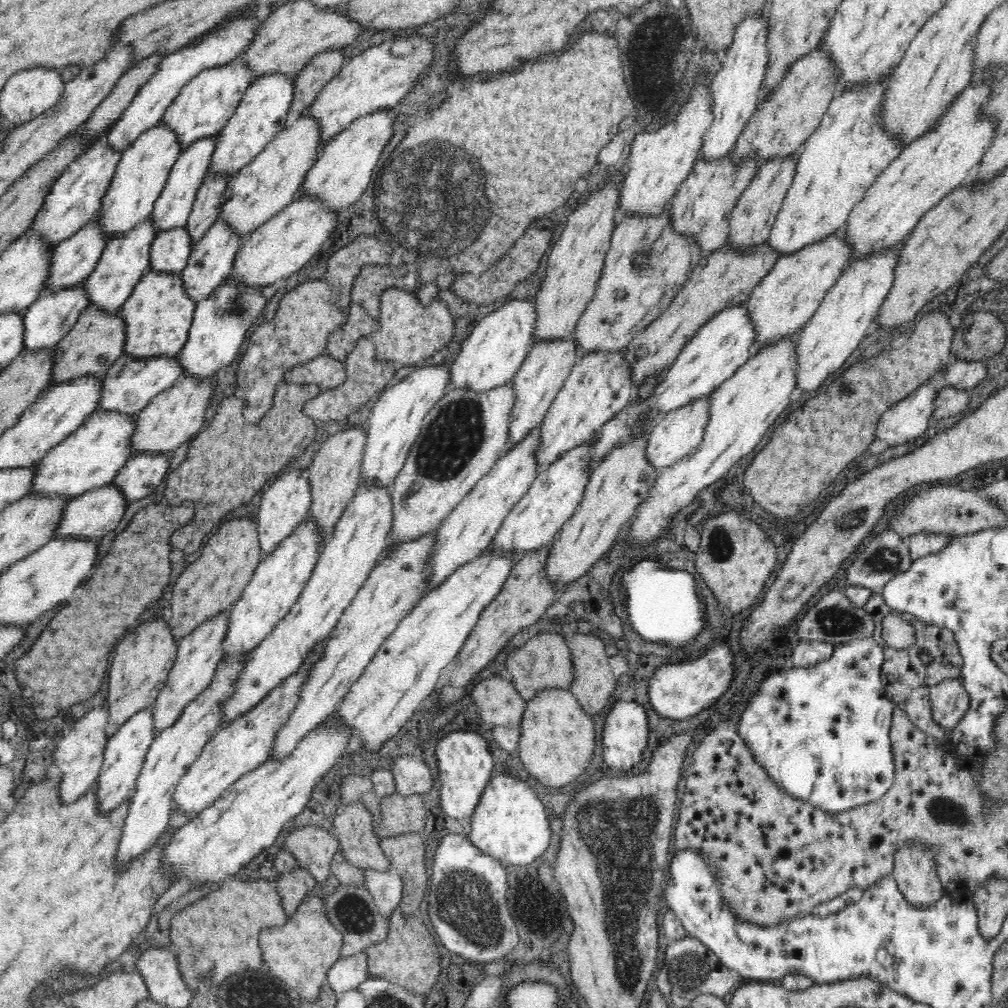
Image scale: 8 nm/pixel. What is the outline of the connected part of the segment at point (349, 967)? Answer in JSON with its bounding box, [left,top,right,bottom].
[327,951,370,994]

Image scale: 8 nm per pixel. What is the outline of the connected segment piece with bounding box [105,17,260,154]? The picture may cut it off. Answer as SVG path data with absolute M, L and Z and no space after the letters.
M257 17L252 18L252 20L236 21L234 24L228 25L227 28L212 33L202 44L196 45L195 48L181 48L164 55L160 62L159 72L138 90L138 94L134 96L130 106L124 110L120 118L108 130L105 141L108 142L110 149L122 154L143 133L161 122L165 110L177 97L180 89L186 83L192 81L192 78L200 74L202 70L208 70L209 67L224 66L234 59L238 59L237 56L249 46L250 40L254 38L254 31L258 23L260 23L260 20Z

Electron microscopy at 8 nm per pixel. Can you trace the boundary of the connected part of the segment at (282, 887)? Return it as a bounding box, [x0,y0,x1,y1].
[276,867,318,918]

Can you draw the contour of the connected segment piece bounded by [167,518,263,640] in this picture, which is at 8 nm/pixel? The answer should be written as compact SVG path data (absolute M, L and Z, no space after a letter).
M234 518L222 526L216 526L215 534L202 548L200 558L189 564L173 586L171 600L171 631L176 639L188 635L219 611L230 611L250 582L253 572L262 561L257 524L250 518Z

